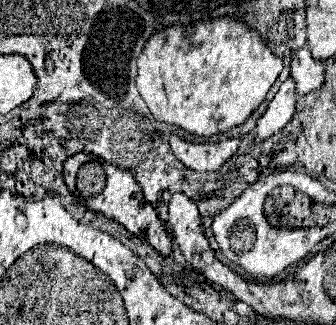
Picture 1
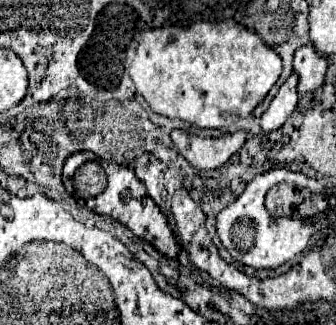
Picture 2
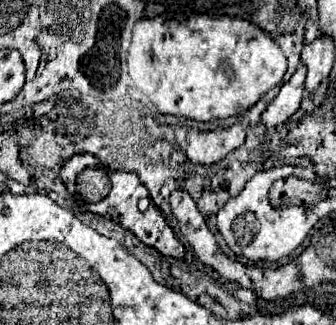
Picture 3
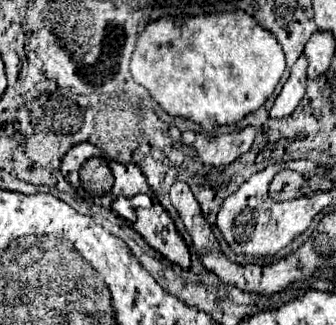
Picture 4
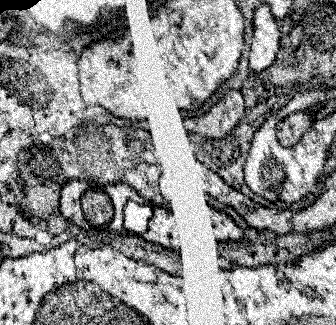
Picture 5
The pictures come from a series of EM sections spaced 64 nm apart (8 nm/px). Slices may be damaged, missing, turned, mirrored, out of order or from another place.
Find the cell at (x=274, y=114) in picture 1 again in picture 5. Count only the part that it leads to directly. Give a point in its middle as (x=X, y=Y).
(x=265, y=48)

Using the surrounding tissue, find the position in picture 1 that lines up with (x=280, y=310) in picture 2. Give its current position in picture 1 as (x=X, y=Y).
(x=274, y=312)

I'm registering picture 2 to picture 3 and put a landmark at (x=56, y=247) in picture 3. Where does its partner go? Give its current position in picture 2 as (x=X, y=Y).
(x=57, y=246)

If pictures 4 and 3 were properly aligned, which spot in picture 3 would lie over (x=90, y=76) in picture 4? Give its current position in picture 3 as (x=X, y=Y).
(x=94, y=74)

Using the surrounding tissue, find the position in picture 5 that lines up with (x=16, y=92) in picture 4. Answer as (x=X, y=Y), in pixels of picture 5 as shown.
(x=1, y=158)

